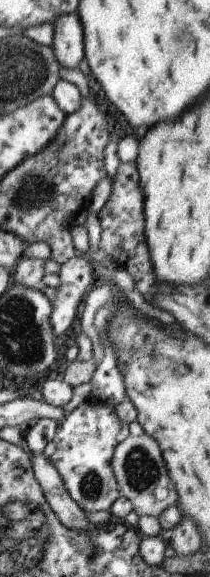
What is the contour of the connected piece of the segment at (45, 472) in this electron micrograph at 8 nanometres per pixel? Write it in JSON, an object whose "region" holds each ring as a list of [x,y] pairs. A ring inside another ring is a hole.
{"region":[[[44,454],[32,456],[31,464],[35,479],[39,482],[49,507],[52,508],[61,523],[72,530],[89,531],[91,525],[85,517],[85,511],[67,493],[63,480],[50,458],[45,457]]]}

